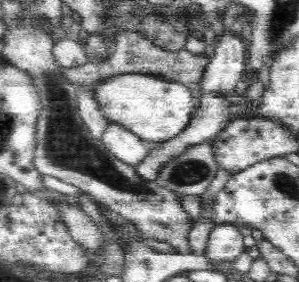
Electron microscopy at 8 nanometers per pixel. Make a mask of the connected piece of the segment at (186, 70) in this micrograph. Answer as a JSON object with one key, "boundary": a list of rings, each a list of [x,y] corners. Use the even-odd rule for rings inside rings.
{"boundary":[[[126,27],[115,28],[116,32],[116,49],[113,50],[109,59],[104,62],[90,61],[85,66],[79,68],[68,68],[65,70],[65,76],[72,83],[79,87],[94,84],[106,76],[112,74],[126,74],[128,72],[144,73],[147,75],[162,76],[169,81],[176,81],[182,84],[198,84],[198,80],[203,78],[204,72],[211,64],[210,56],[206,54],[192,54],[188,50],[182,49],[175,52],[161,50],[160,48],[150,45],[148,41],[142,39],[142,36],[127,30]]]}

